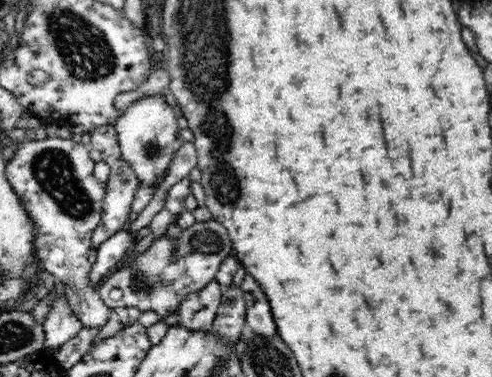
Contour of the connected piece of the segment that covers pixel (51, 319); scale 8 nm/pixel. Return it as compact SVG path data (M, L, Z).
M57 297L51 307L52 310L43 323L45 331L43 345L46 348L58 348L83 328L80 320L72 314L66 297Z

